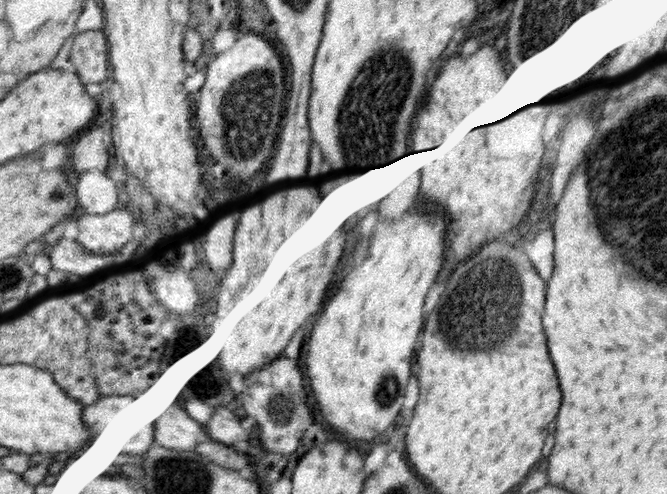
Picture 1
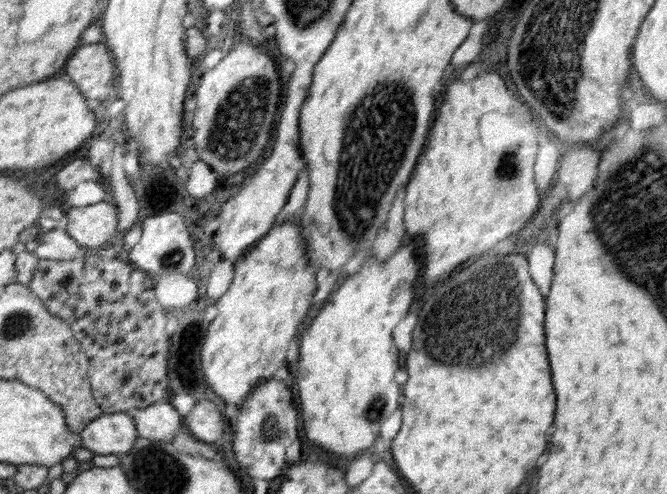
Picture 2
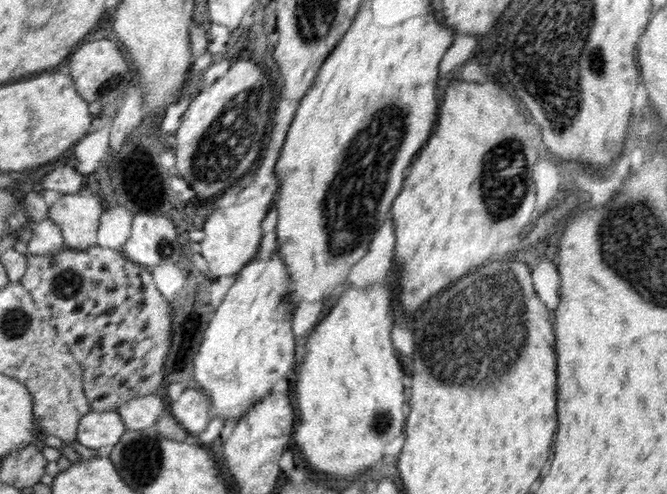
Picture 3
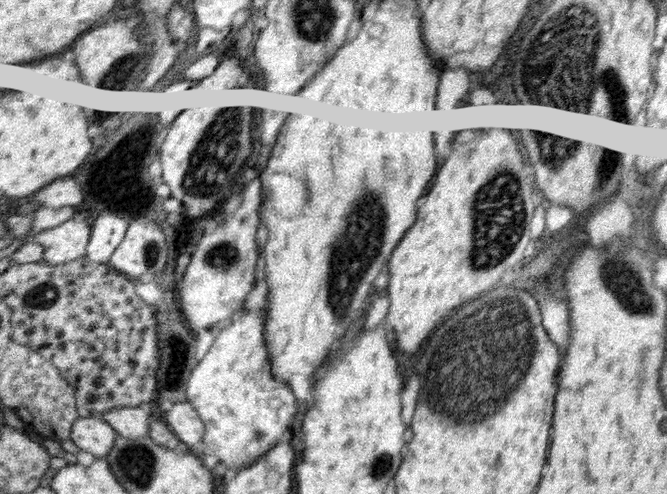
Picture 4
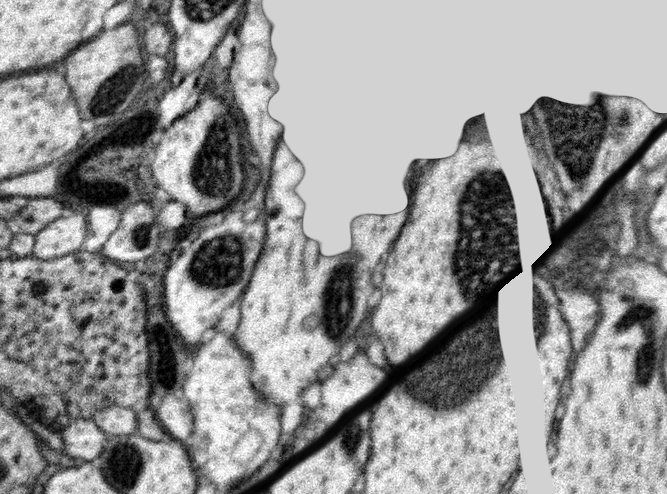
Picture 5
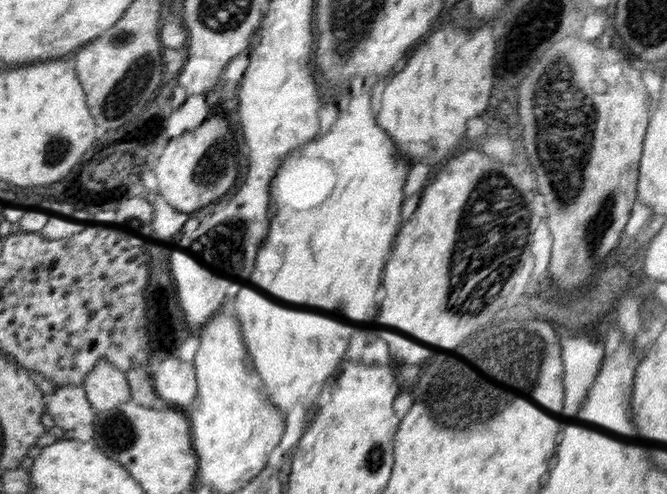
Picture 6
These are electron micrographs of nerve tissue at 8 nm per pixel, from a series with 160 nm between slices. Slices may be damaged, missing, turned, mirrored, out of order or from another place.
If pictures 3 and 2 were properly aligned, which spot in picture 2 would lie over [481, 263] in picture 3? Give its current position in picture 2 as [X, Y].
[485, 268]

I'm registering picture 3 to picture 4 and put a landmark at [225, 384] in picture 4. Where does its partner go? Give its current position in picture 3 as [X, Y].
[226, 355]

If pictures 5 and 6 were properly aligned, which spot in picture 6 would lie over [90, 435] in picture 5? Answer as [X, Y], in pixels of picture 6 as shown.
[92, 411]

